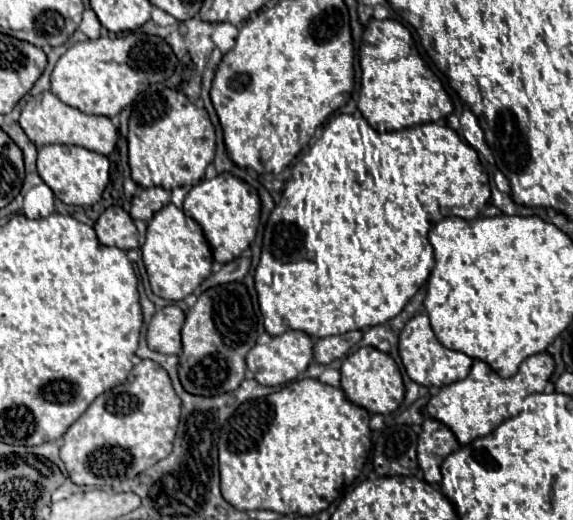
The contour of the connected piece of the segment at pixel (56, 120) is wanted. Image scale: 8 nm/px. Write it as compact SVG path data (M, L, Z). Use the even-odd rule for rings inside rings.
M51 91L39 93L37 97L31 97L27 101L27 105L21 111L19 125L25 131L25 135L29 137L29 141L35 143L37 147L45 147L45 145L79 145L79 147L91 149L93 153L109 155L115 149L115 143L117 143L117 129L115 129L115 125L111 123L109 117L85 115L79 109L69 107L63 101L59 101Z

